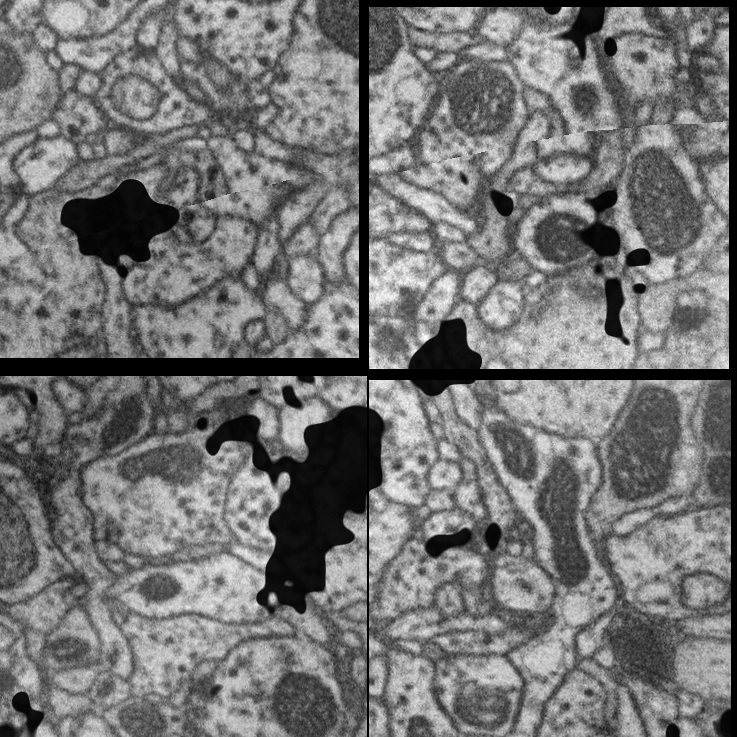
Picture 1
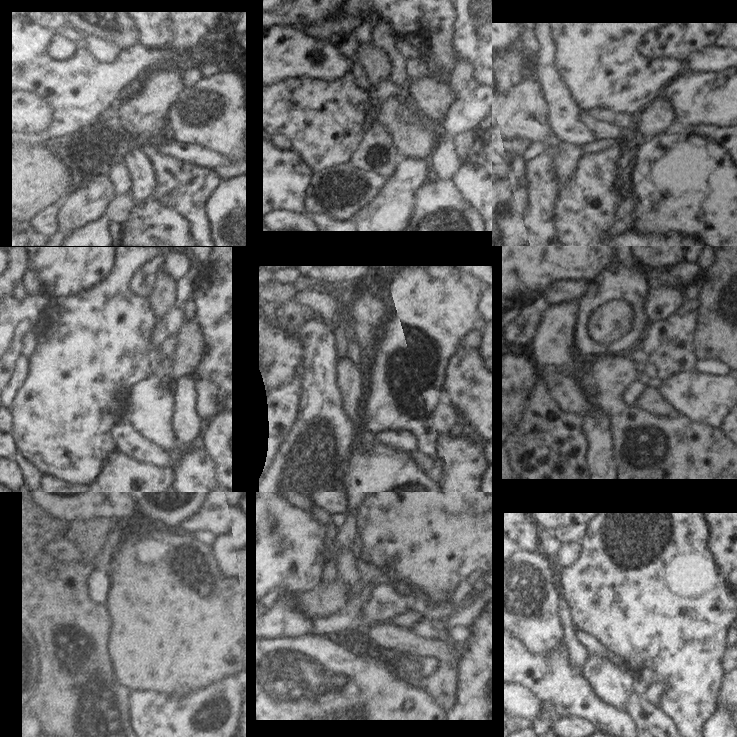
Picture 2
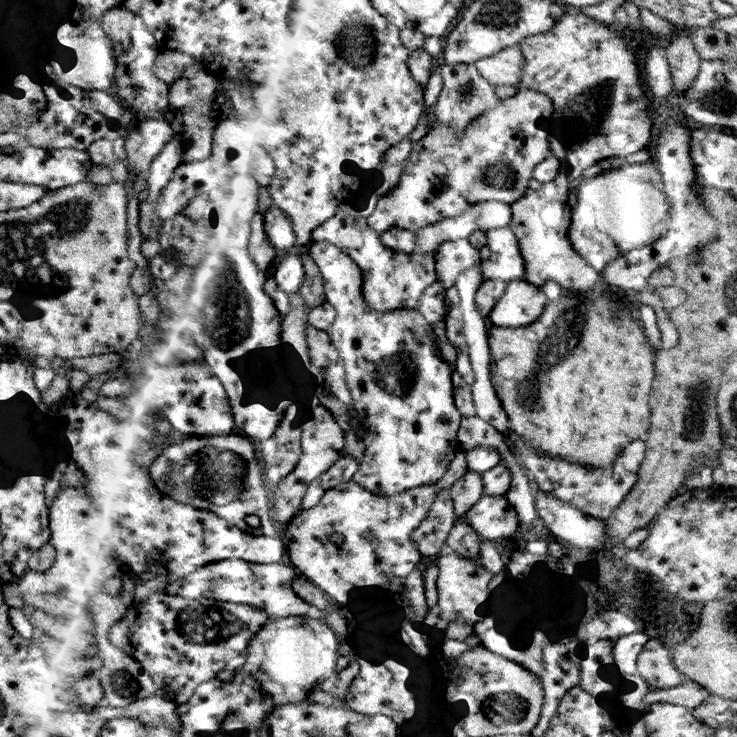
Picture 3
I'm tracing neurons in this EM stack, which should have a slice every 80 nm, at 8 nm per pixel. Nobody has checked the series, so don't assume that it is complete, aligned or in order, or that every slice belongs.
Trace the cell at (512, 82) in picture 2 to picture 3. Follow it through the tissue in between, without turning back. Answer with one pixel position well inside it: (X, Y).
(462, 539)

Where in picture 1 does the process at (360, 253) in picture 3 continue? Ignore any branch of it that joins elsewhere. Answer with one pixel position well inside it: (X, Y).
(382, 278)

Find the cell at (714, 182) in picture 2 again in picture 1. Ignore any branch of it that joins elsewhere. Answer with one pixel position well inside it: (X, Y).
(269, 690)

